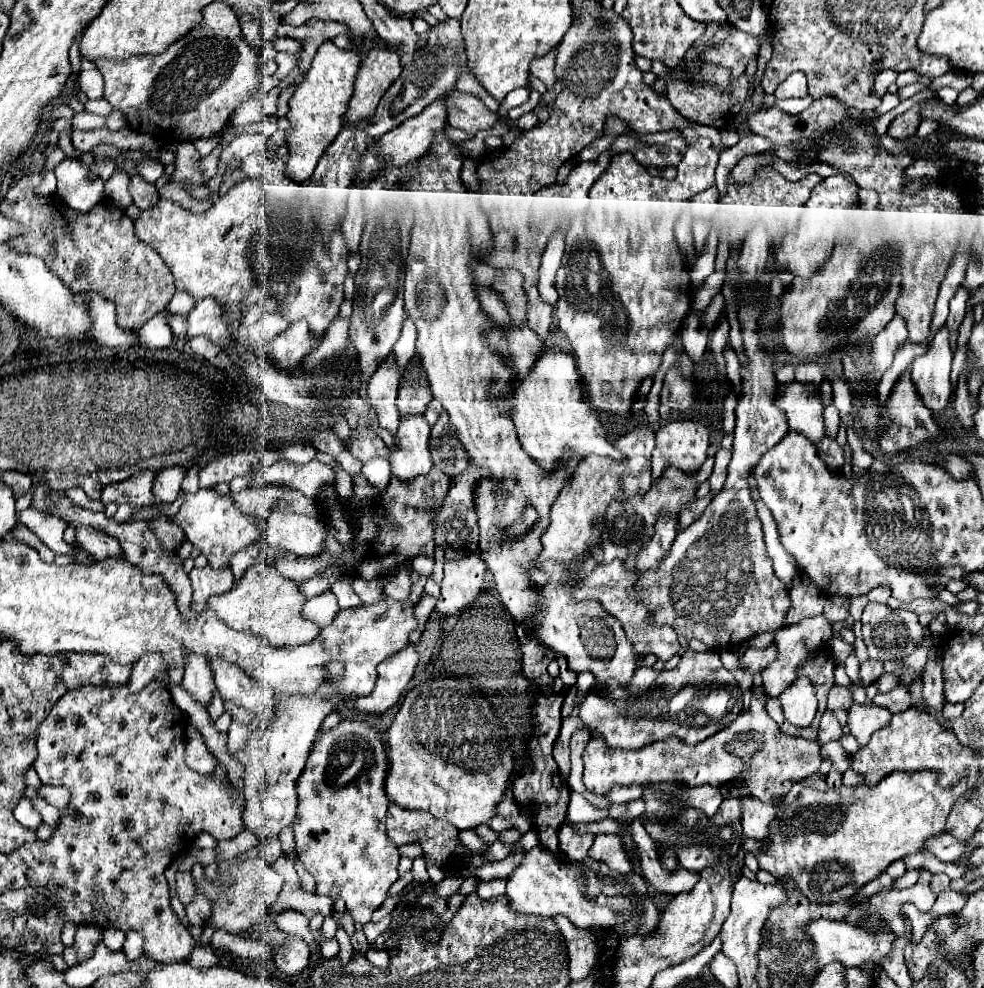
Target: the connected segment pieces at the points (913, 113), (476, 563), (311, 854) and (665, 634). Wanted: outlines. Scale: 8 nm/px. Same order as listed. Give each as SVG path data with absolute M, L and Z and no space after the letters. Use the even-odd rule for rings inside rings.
M921 104L913 106L911 110L907 110L905 114L897 116L889 128L887 128L887 136L895 136L897 140L907 140L911 136L915 136L917 126L921 124L921 120L917 120L917 108L921 108Z
M477 556L445 562L445 578L441 582L441 596L437 600L437 612L451 616L457 610L469 606L481 592L485 564Z
M343 720L339 726L317 736L311 748L307 766L301 778L297 780L299 806L297 806L297 820L293 824L297 856L303 862L303 866L309 870L309 874L315 878L317 882L315 892L343 898L353 920L361 924L367 924L371 920L373 910L377 910L383 904L391 884L399 878L397 866L401 856L397 852L397 846L389 840L385 824L383 824L383 818L389 806L389 800L385 800L385 792L381 788L381 780L385 778L385 744L383 742L385 742L383 732L375 732L363 722ZM343 758L363 758L363 768L359 776L355 776L355 780L351 780L345 786L337 784L337 780L329 776L329 760L343 760Z
M613 560L611 564L599 564L587 578L583 578L583 582L573 590L573 600L585 600L585 598L595 598L603 604L603 608L615 616L625 632L627 632L627 638L631 640L631 644L635 646L635 652L639 652L641 656L645 654L657 654L659 660L667 662L673 654L679 652L679 640L677 640L677 634L671 626L655 626L651 624L651 618L649 618L649 612L637 602L635 594L633 594L633 584L635 584L635 578L637 574L635 572L627 572L619 560Z

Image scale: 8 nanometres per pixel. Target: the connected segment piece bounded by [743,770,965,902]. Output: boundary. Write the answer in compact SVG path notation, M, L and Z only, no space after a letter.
M897 770L885 776L877 786L859 784L855 788L843 786L841 790L827 788L819 792L817 788L803 788L799 798L779 810L775 822L771 824L771 846L761 852L757 840L745 842L745 852L753 852L763 870L771 872L777 880L793 880L793 884L809 898L817 902L837 902L849 900L857 894L867 882L877 878L891 862L905 858L907 854L919 852L925 848L925 842L933 836L945 832L947 816L957 798L965 792L965 778L959 780L953 788L941 788L937 782L937 772L903 772Z

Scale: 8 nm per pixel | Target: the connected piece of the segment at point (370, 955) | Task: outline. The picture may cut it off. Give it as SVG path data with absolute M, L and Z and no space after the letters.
M371 946L368 950L366 958L369 962L371 962L374 966L381 968L383 970L387 969L389 964L389 955L387 951L381 951L373 949Z

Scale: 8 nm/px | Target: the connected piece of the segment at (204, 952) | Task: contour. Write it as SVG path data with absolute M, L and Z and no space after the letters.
M197 944L197 946L193 948L193 952L189 954L187 962L193 964L193 966L197 966L197 968L209 968L209 966L213 968L213 966L217 964L217 956L213 954L213 950L211 950L209 946Z

